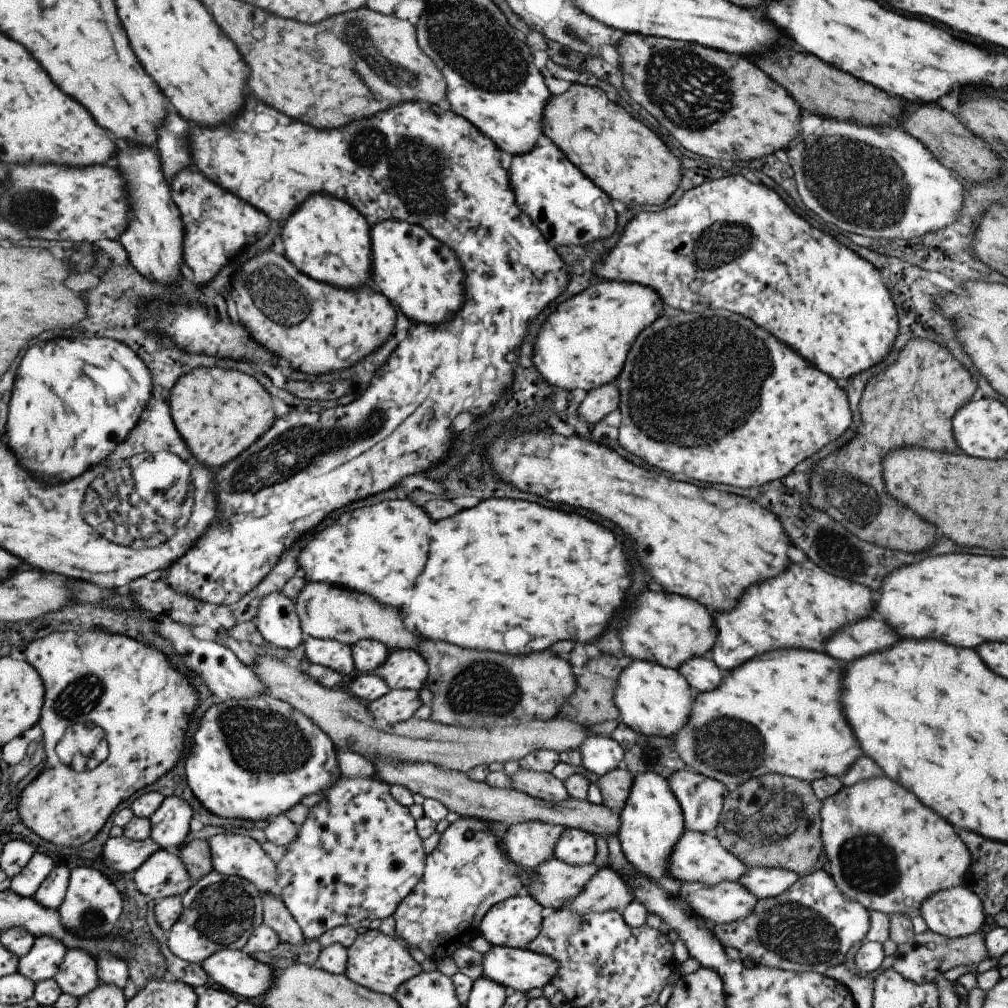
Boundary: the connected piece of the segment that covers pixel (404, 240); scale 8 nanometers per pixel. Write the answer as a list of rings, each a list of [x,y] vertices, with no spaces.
[[[383,220],[370,227],[370,284],[414,324],[443,324],[463,306],[463,268],[451,248],[426,230],[401,220]]]

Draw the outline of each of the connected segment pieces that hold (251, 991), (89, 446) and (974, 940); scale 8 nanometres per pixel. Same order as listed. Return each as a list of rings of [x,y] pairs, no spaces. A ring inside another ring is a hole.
[[[236,949],[213,952],[200,963],[200,970],[218,989],[250,1002],[264,994],[274,975],[270,967]]]
[[[53,338],[45,344],[33,344],[15,371],[13,388],[7,402],[4,442],[18,464],[43,482],[65,482],[80,476],[87,466],[101,462],[123,441],[149,402],[151,376],[147,366],[126,344],[108,338]]]
[[[928,929],[897,945],[892,956],[892,970],[904,980],[919,985],[933,983],[933,979],[937,976],[944,975],[957,966],[969,964],[976,966],[981,960],[988,958],[984,948],[984,936],[979,932],[950,938],[930,932]]]

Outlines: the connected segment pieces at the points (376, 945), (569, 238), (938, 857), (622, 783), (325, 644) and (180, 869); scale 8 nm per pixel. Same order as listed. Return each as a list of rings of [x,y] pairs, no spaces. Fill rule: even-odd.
[[[367,929],[346,948],[346,978],[375,993],[392,996],[399,984],[421,972],[420,964],[413,960],[407,948],[397,939],[384,936],[379,930]]]
[[[543,140],[533,145],[527,154],[512,156],[506,171],[515,204],[556,251],[559,250],[555,246],[587,244],[595,238],[608,238],[614,232],[616,213],[611,199],[583,176],[553,143]]]
[[[881,776],[859,780],[820,802],[820,838],[829,861],[828,876],[843,897],[861,904],[867,912],[916,915],[926,897],[950,887],[961,886],[971,860],[963,842],[945,820],[927,810],[911,792],[903,790],[889,778]]]
[[[621,767],[609,770],[607,774],[598,776],[595,784],[599,789],[601,802],[606,807],[613,810],[621,810],[625,806],[627,795],[633,786],[633,774],[629,770]]]
[[[309,636],[304,637],[302,643],[304,657],[309,660],[309,663],[330,668],[339,676],[354,674],[355,666],[351,658],[351,650],[346,644]]]
[[[164,849],[156,851],[131,875],[136,890],[154,902],[183,895],[193,884],[181,860]]]

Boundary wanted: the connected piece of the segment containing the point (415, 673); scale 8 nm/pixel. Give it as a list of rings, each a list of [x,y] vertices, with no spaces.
[[[394,650],[376,670],[389,689],[423,688],[427,678],[425,660],[412,650]]]

